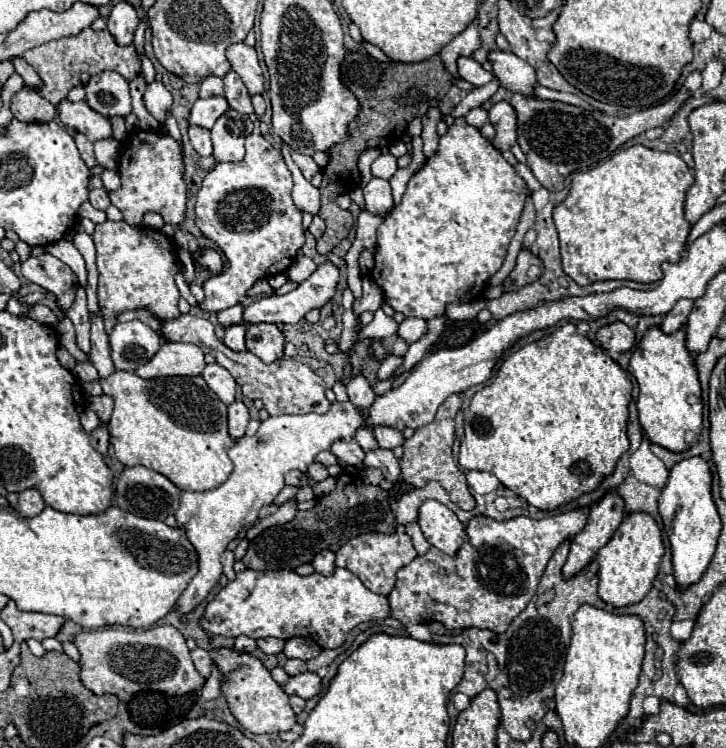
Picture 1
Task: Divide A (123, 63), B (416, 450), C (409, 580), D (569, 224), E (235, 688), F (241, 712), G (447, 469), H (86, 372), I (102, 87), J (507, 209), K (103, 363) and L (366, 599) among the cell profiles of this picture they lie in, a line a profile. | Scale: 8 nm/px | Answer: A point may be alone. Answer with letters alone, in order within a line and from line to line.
A
B G
C
D
E F
H
I
J
K
L

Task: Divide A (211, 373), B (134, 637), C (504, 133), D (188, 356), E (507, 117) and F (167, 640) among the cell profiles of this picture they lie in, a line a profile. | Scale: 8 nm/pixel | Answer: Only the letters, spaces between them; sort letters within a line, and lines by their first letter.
A
B F
C E
D

